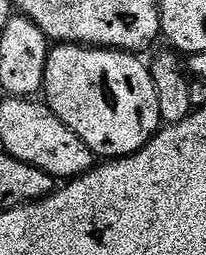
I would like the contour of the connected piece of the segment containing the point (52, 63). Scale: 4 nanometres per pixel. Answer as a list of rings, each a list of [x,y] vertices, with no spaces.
[[[79,43],[54,46],[47,57],[44,102],[102,160],[135,154],[163,126],[159,93],[155,93],[149,63],[141,59],[144,58],[128,51],[110,51],[108,47],[87,47]]]

